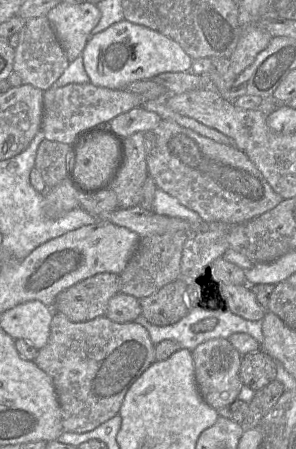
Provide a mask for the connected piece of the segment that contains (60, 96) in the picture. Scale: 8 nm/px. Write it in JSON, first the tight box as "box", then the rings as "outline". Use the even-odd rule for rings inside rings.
{"box":[41,82,167,144],"outline":[[[90,82],[51,87],[43,95],[41,130],[47,140],[70,144],[86,128],[105,121],[111,121],[117,115],[141,107],[149,100],[163,99],[167,96],[166,89],[161,85],[157,85],[152,90],[144,93],[99,87]]]}

